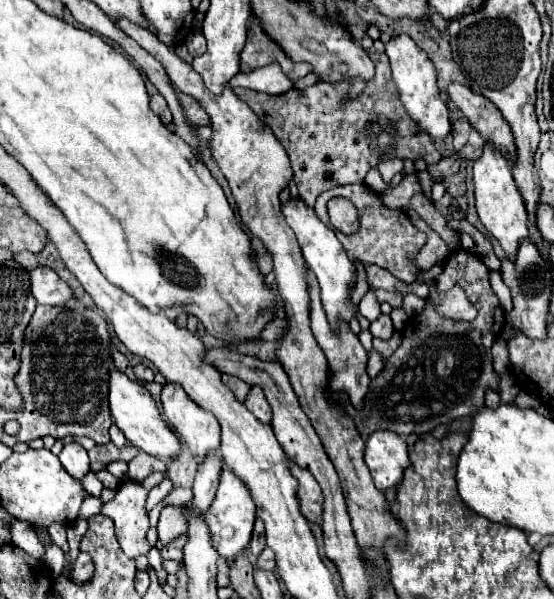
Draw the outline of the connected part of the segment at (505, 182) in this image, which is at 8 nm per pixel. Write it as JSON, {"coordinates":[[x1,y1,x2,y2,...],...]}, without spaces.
{"coordinates":[[488,142,482,150,482,156,476,158,472,174,474,174,472,178,474,178,474,198,476,198,478,216,484,228,500,242,506,256,514,258,520,240,528,238,528,228,526,228,528,212,524,206,524,198,512,178,512,164]]}

